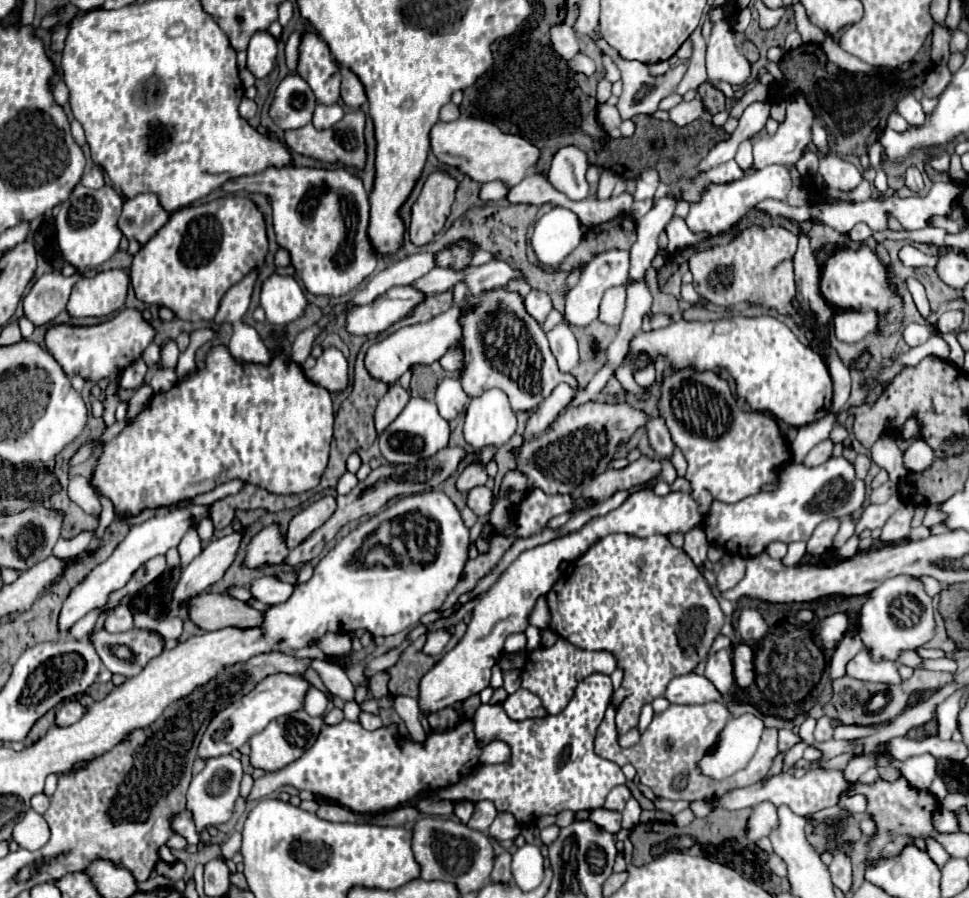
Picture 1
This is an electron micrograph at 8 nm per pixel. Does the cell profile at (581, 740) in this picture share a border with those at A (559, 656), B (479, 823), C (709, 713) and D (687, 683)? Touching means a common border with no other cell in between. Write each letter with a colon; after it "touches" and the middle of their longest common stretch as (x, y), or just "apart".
A: touches (576, 688)
B: touches (491, 802)
C: touches (595, 737)
D: apart

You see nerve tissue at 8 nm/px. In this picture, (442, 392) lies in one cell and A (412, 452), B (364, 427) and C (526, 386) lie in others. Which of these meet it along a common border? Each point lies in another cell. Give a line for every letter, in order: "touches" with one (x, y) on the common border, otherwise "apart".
A: touches (439, 412)
B: apart
C: touches (463, 388)

